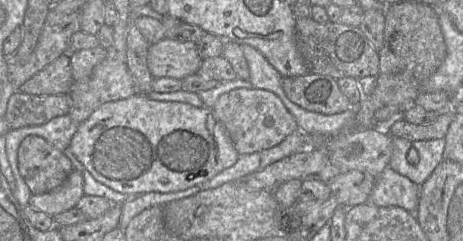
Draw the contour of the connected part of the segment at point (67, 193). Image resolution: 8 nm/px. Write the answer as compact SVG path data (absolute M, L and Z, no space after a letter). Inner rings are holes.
M73 170L66 181L53 191L40 195L31 195L29 205L35 209L56 216L75 208L84 195L84 180L80 172Z

